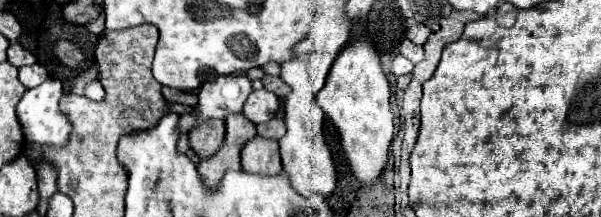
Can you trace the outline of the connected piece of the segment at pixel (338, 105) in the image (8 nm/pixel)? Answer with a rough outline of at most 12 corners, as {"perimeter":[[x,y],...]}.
{"perimeter":[[368,36],[340,50],[318,102],[354,176],[374,184],[394,134]]}

